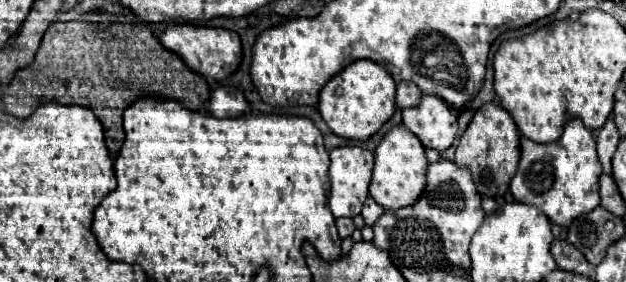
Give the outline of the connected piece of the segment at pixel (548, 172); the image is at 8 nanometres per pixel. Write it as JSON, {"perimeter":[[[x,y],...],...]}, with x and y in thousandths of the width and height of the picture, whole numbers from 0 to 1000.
{"perimeter":[[[912,422],[899,457],[896,493],[887,507],[855,507],[832,479],[832,571],[829,571],[829,599],[823,628],[816,635],[816,684],[823,713],[848,720],[861,734],[877,770],[877,784],[909,805],[919,770],[957,727],[957,656],[954,656],[957,621],[960,621],[960,585],[957,585],[954,535],[950,535],[950,493],[928,422]]]}

